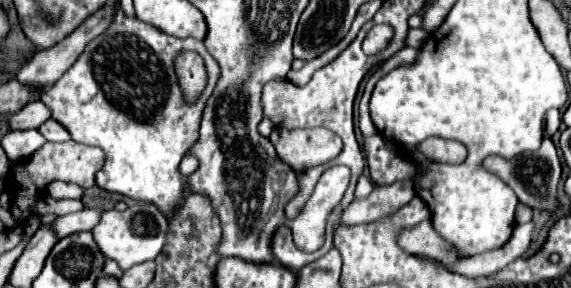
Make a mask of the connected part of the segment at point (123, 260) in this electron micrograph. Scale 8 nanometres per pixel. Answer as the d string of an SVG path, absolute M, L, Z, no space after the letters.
M136 202L124 212L118 212L118 210L104 212L100 224L96 224L92 234L102 254L106 258L116 260L122 270L128 270L134 264L154 260L160 254L168 234L168 220L164 218L164 214L160 214L160 210L156 210L156 206L148 202Z

